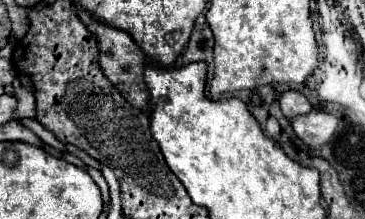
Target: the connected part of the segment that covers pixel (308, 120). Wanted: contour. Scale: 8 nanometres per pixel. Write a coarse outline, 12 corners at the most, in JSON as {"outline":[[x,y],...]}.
{"outline":[[311,110],[293,118],[295,134],[321,148],[333,138],[339,120]]}

